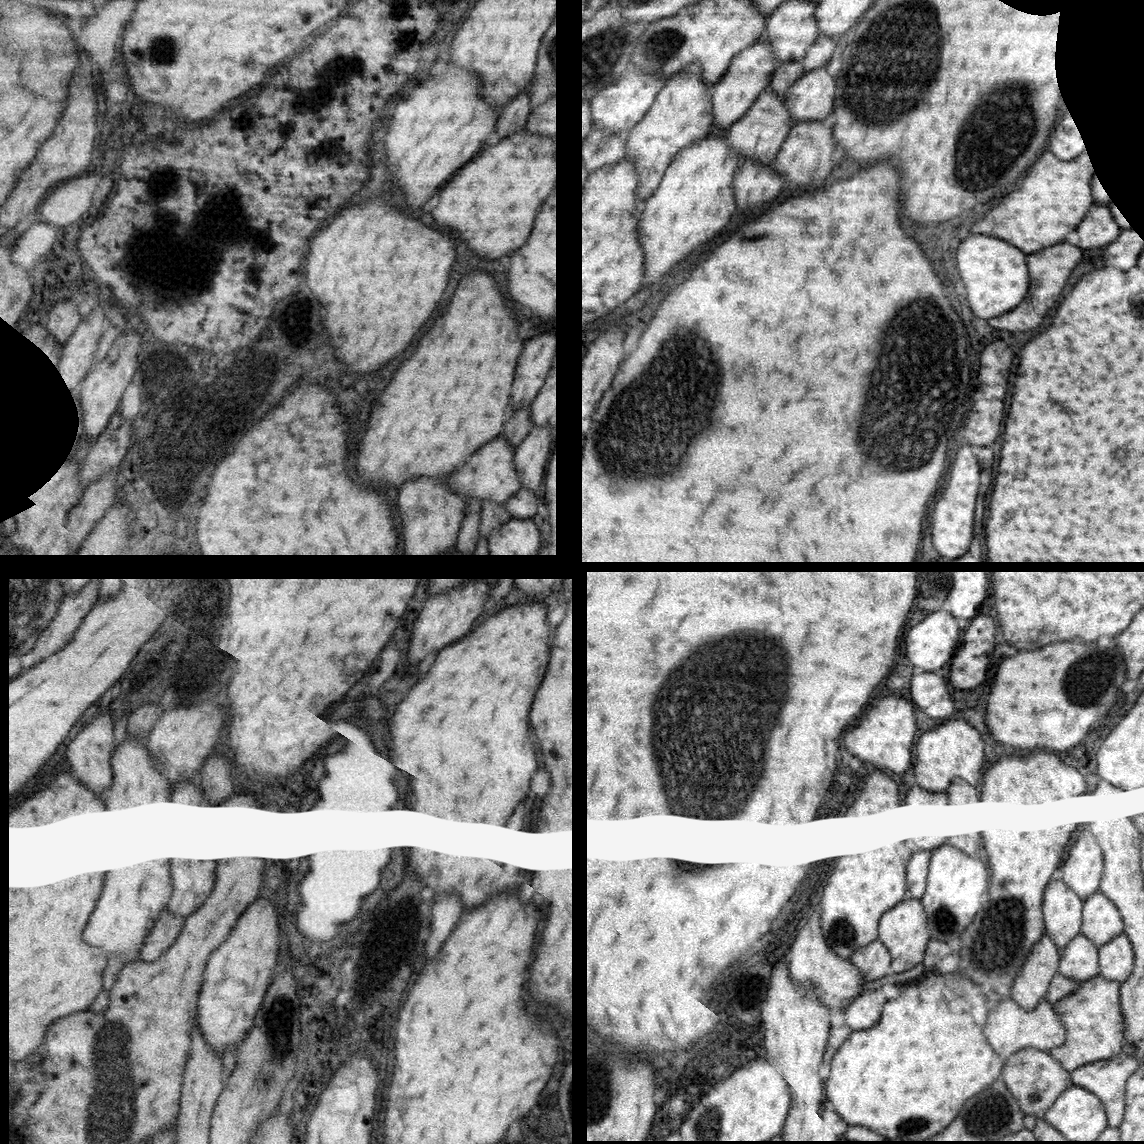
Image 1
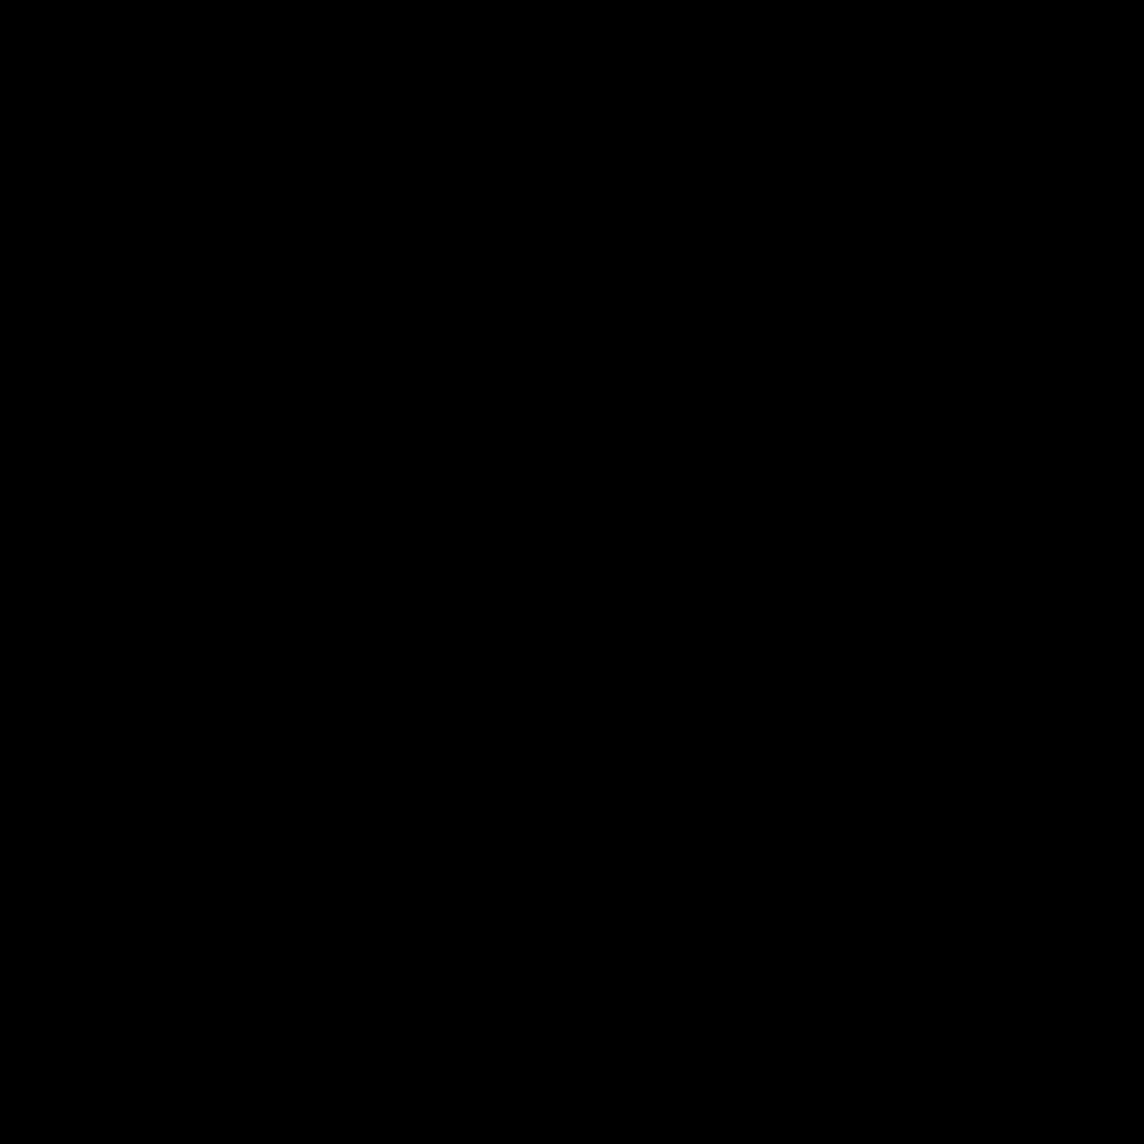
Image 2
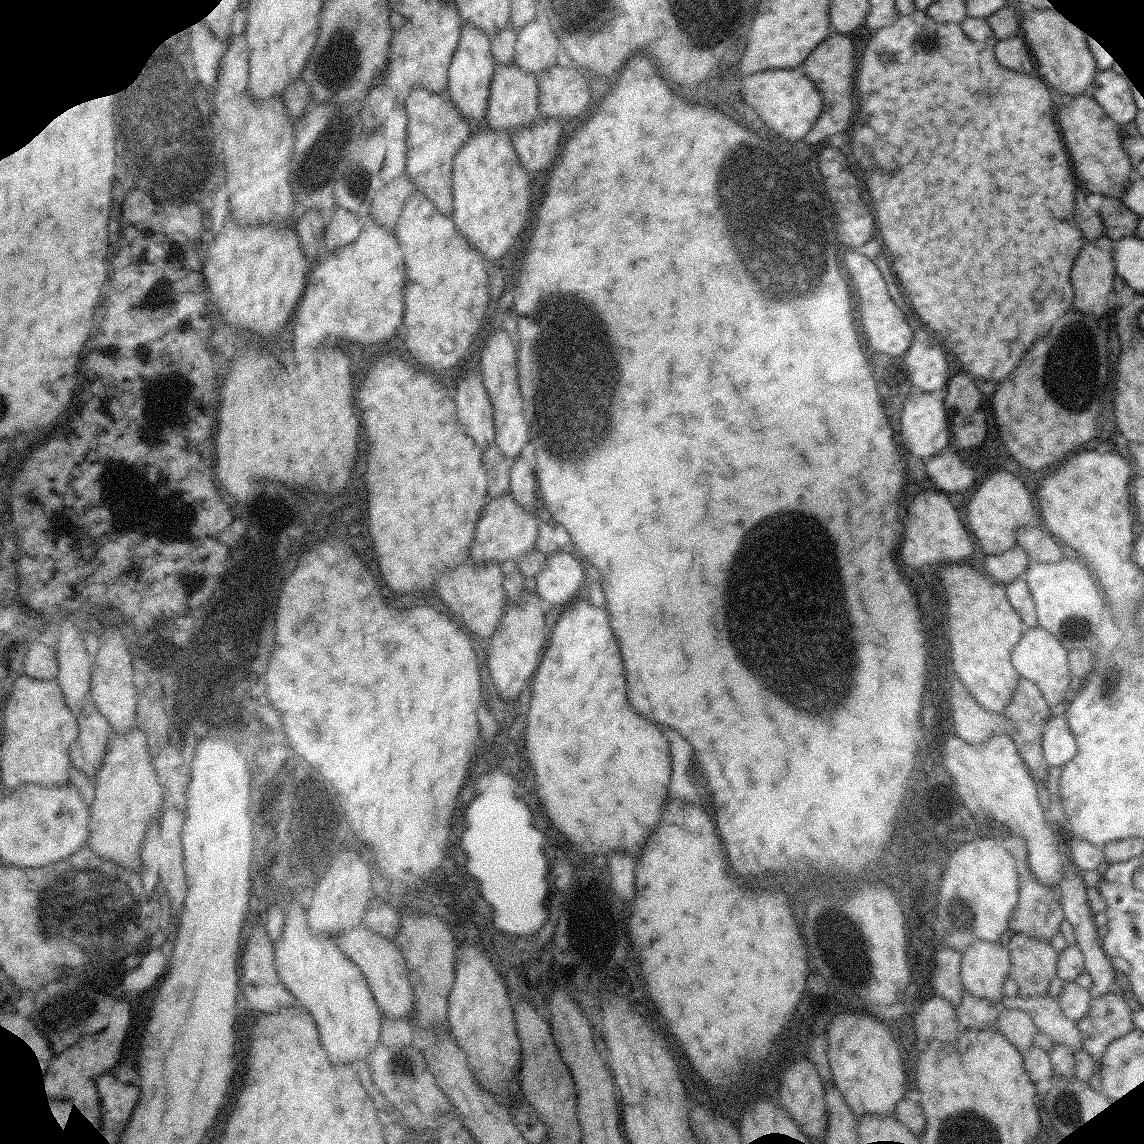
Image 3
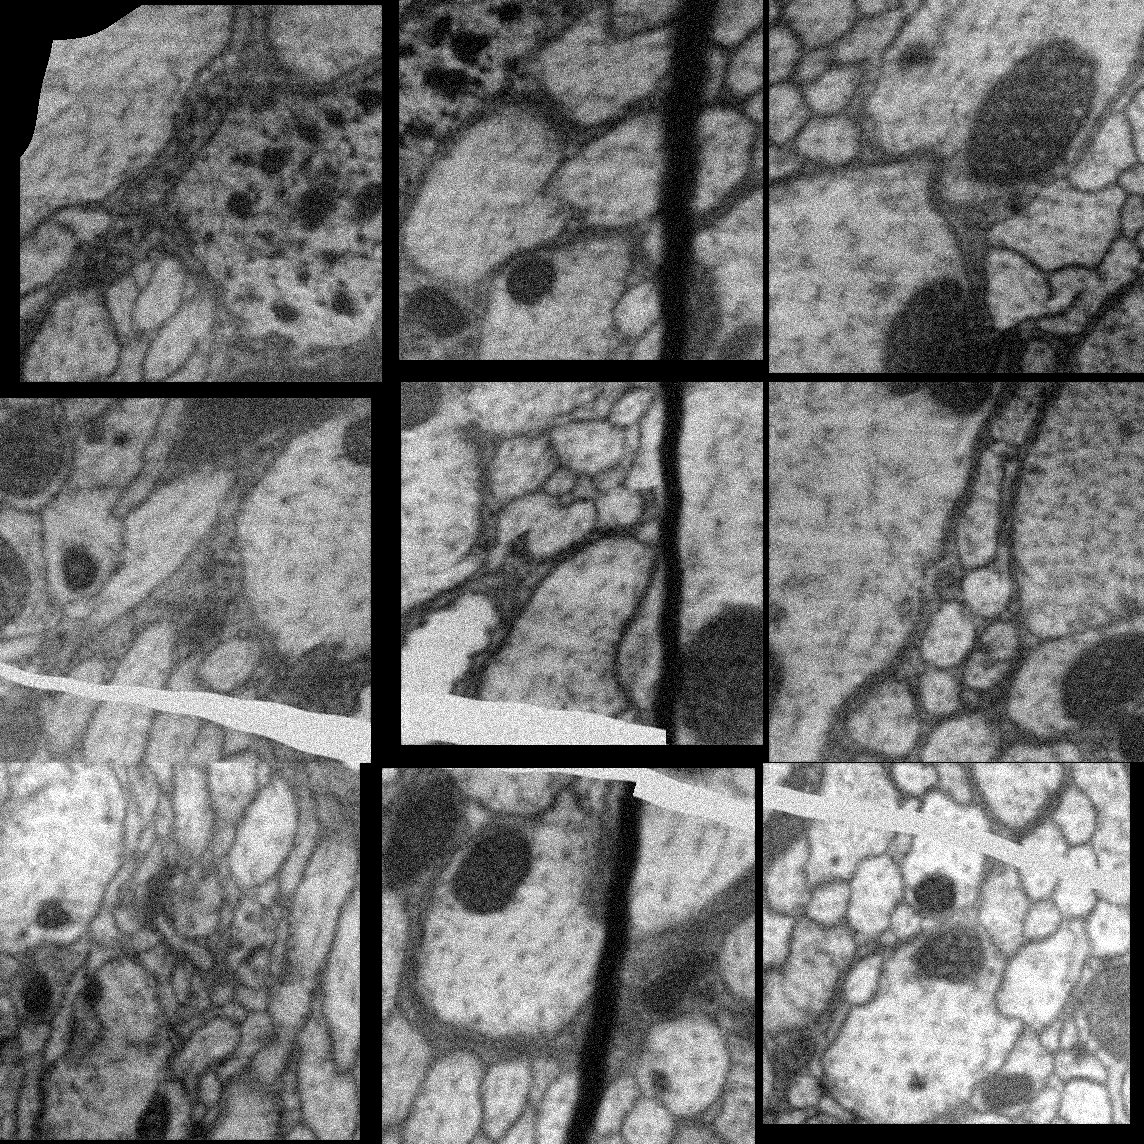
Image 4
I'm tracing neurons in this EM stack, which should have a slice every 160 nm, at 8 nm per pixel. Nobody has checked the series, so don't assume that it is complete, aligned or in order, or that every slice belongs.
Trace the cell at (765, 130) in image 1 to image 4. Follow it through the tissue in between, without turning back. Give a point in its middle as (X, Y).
(778, 115)

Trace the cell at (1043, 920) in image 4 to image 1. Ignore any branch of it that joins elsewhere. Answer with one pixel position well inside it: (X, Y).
(1079, 962)

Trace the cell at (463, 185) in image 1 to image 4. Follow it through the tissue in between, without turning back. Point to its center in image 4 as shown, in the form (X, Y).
(631, 173)

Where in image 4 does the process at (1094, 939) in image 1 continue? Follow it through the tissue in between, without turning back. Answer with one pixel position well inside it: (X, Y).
(1076, 894)

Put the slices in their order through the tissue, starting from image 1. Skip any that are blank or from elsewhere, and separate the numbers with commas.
1, 3, 4

